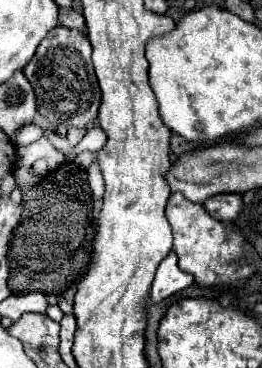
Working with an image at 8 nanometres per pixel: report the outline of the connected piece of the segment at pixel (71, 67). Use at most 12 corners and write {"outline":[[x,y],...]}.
{"outline":[[57,25],[23,73],[51,125],[84,128],[101,91],[85,33]]}

